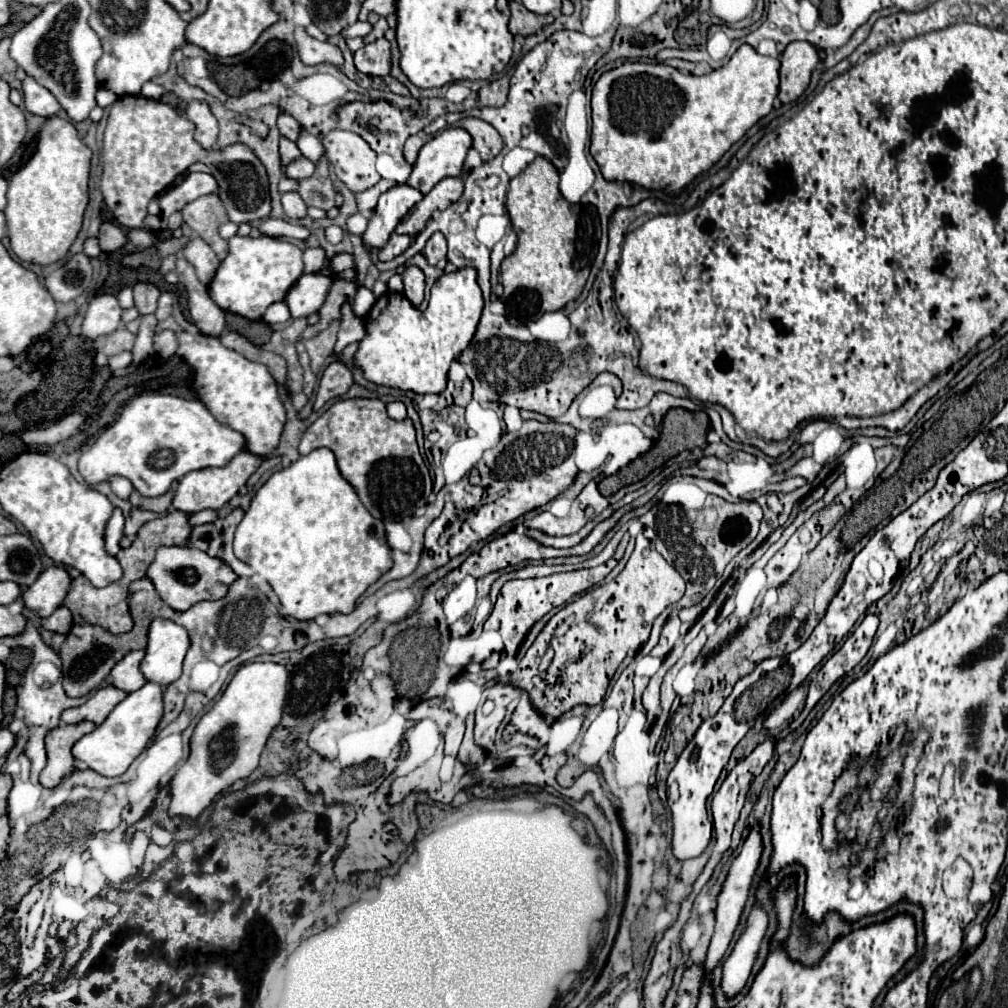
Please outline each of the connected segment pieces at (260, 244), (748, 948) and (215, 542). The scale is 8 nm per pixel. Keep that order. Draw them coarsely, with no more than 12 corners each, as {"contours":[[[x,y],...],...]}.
{"contours":[[[233,236],[209,282],[225,312],[261,320],[303,274],[301,250]],[[749,914],[723,964],[723,990],[737,994],[751,974],[769,916]],[[219,524],[193,526],[191,542],[197,550],[217,556]]]}

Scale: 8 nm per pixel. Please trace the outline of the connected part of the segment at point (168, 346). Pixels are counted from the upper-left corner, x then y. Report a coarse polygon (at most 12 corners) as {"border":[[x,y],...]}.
{"border":[[173,330],[155,334],[153,346],[161,358],[171,358],[179,342]]}

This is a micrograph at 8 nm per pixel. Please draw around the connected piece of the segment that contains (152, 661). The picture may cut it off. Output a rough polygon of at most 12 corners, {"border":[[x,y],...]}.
{"border":[[155,618],[141,672],[173,684],[191,646],[173,620]]}

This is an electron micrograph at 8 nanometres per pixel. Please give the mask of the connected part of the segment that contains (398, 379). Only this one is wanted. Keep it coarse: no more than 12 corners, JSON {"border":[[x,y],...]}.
{"border":[[470,267],[443,274],[429,306],[387,292],[355,362],[373,384],[441,394],[475,336]]}

